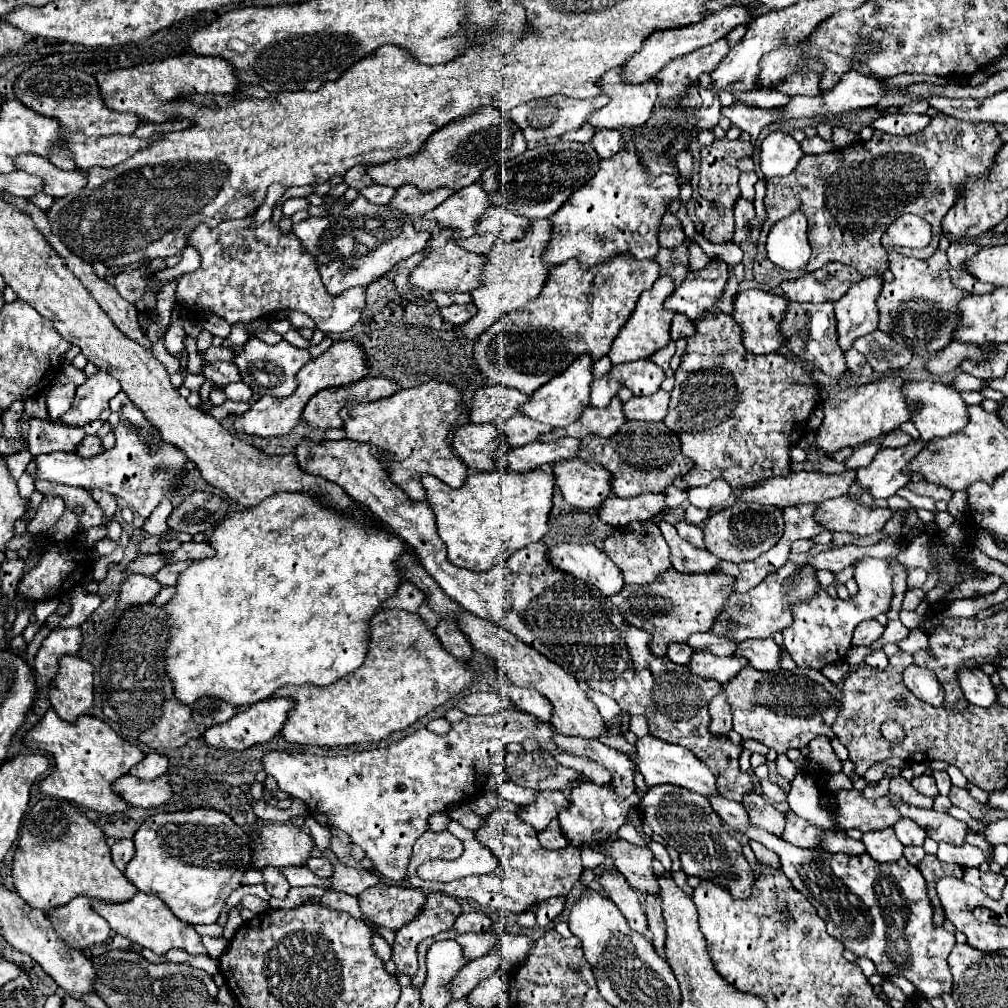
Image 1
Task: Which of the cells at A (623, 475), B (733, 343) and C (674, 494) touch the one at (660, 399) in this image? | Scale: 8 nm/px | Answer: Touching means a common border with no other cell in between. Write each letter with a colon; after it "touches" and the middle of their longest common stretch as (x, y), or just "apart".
A: touches (644, 421)
B: touches (667, 407)
C: apart

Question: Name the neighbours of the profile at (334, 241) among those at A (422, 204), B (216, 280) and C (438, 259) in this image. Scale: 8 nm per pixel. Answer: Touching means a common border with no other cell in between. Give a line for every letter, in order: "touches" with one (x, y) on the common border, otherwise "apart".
A: touches (399, 211)
B: touches (319, 272)
C: touches (427, 240)

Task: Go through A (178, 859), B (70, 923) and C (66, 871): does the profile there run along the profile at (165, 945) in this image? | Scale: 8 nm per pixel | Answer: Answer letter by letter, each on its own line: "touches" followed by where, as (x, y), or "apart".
A: touches (166, 906)
B: touches (100, 916)
C: touches (116, 903)

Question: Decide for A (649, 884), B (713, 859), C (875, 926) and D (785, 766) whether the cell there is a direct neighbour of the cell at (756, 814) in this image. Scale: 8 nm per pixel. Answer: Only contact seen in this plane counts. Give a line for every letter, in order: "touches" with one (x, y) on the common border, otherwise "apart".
A: apart
B: apart
C: touches (755, 826)
D: apart

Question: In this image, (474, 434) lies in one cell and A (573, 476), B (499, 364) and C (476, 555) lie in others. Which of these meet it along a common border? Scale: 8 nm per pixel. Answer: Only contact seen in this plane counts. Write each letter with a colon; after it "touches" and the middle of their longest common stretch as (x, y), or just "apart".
A: apart
B: apart
C: touches (487, 470)

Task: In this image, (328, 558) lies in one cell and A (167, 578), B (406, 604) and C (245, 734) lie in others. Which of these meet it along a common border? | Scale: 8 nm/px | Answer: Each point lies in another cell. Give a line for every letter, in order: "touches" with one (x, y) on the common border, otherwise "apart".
A: touches (180, 572)
B: touches (391, 594)
C: touches (255, 703)

